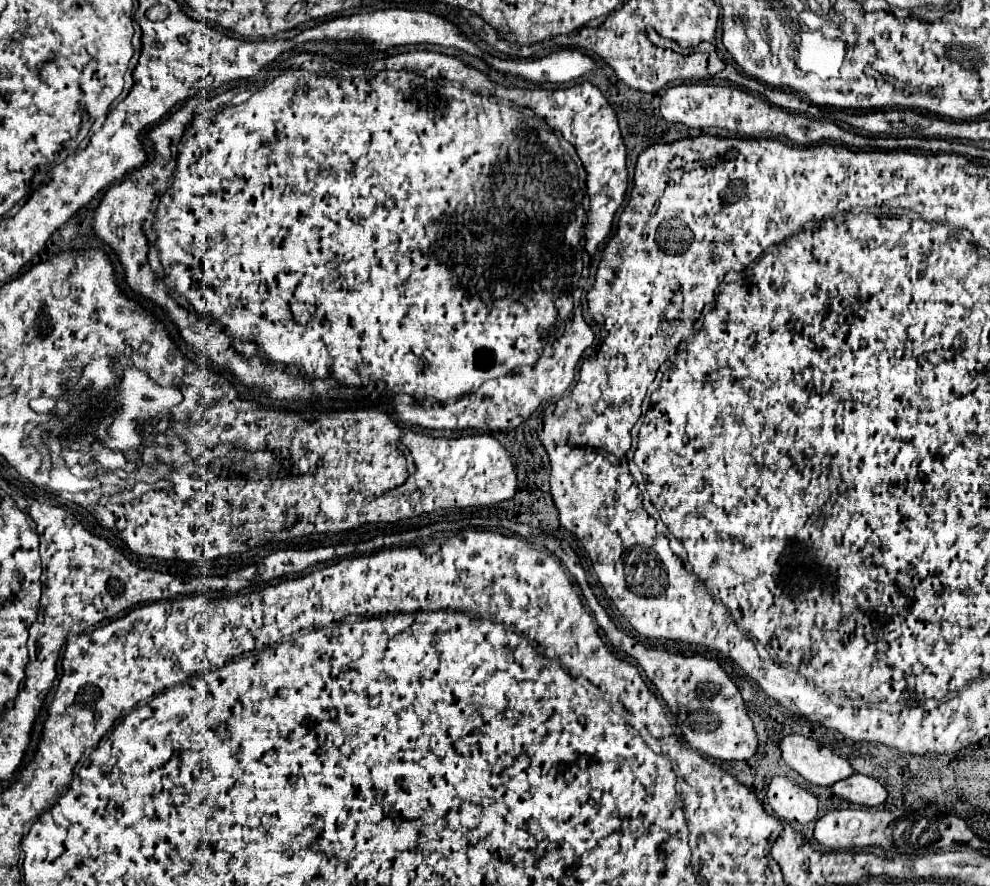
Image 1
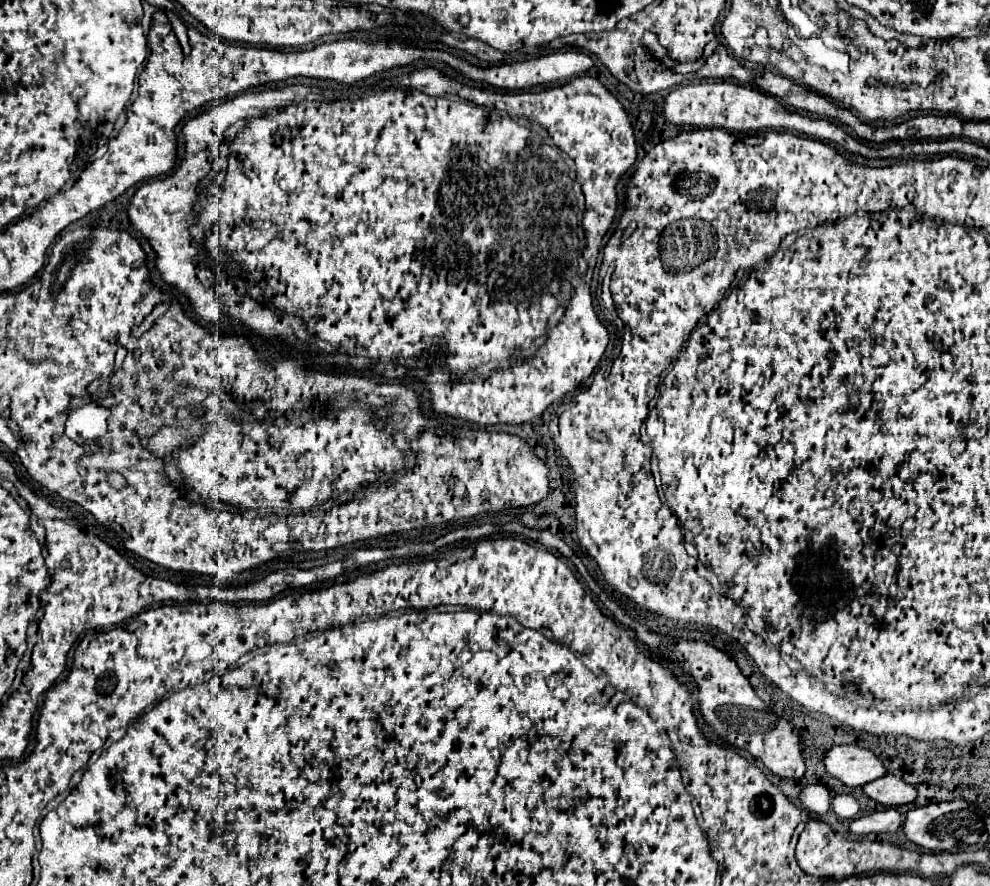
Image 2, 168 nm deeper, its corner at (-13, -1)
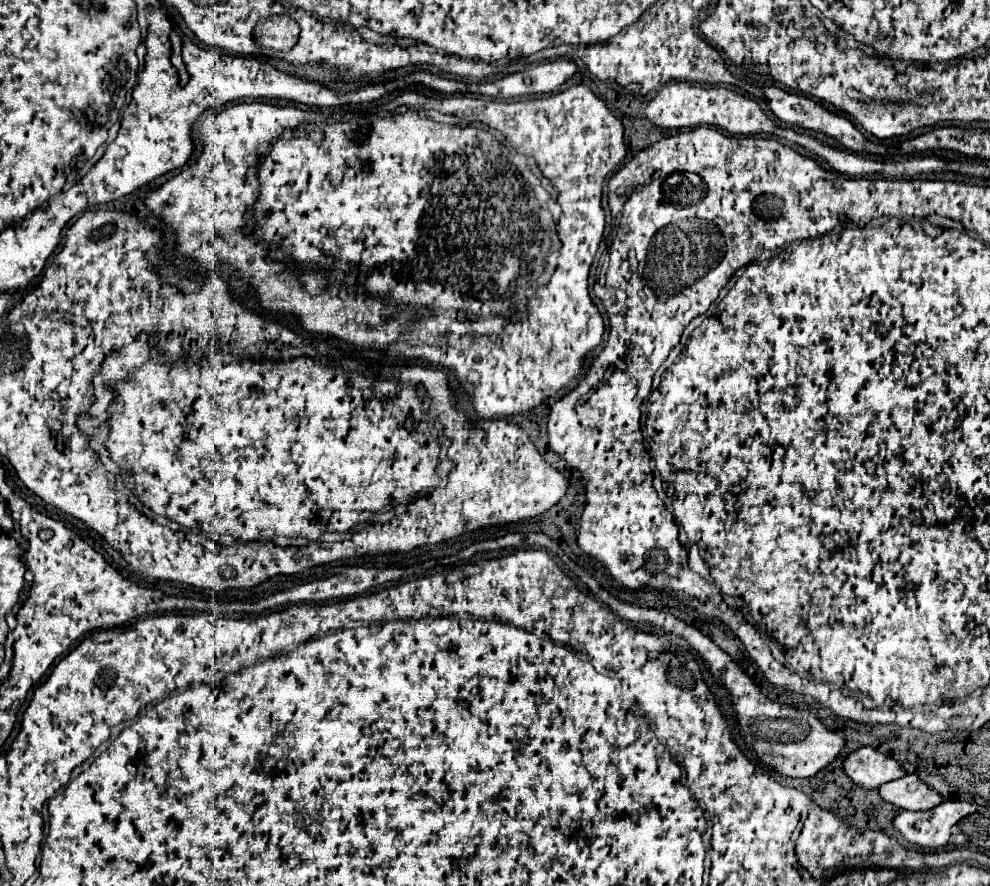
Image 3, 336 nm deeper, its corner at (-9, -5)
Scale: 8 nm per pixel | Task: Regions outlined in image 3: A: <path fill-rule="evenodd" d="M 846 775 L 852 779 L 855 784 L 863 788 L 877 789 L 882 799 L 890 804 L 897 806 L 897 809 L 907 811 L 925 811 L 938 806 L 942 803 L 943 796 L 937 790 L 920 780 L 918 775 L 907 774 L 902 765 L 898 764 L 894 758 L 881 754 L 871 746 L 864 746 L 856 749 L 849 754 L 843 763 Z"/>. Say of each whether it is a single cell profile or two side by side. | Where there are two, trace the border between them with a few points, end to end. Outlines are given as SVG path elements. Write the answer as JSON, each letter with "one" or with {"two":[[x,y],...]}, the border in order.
{"A":{"two":[[907,774],[882,783],[876,788]]}}

